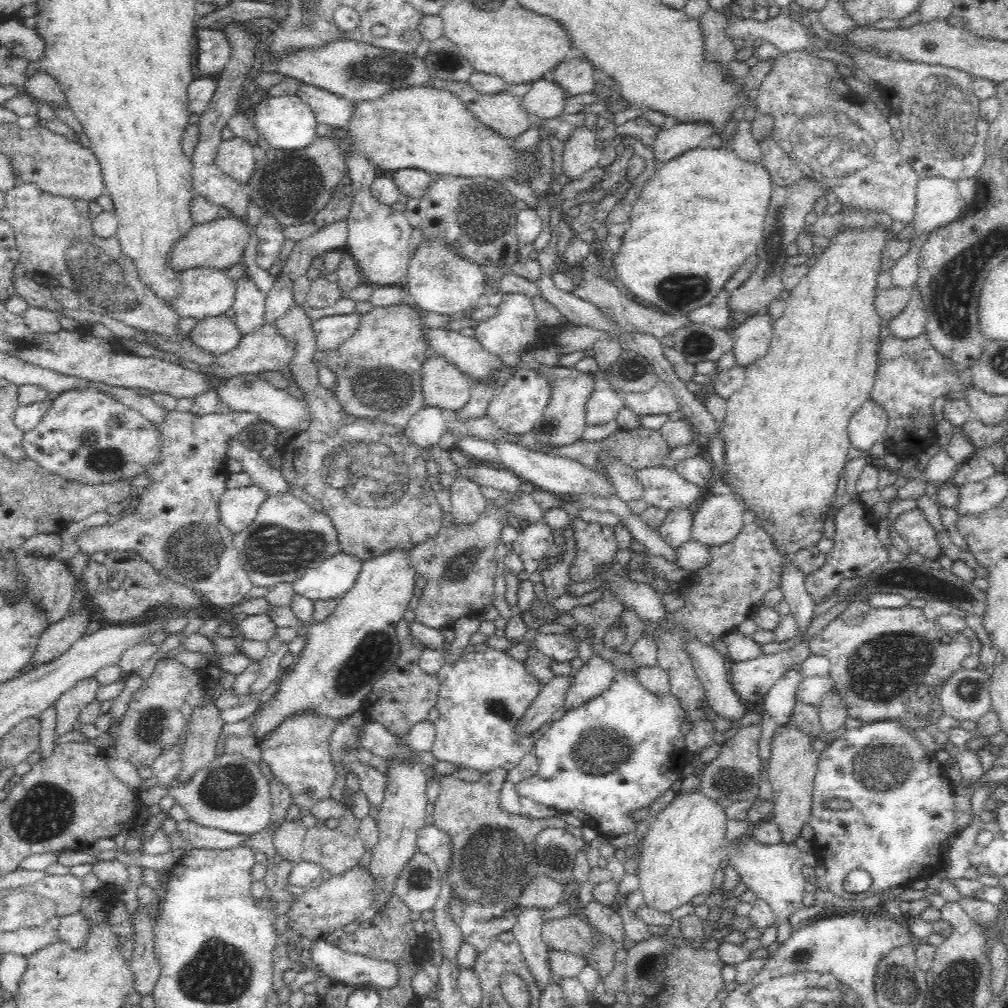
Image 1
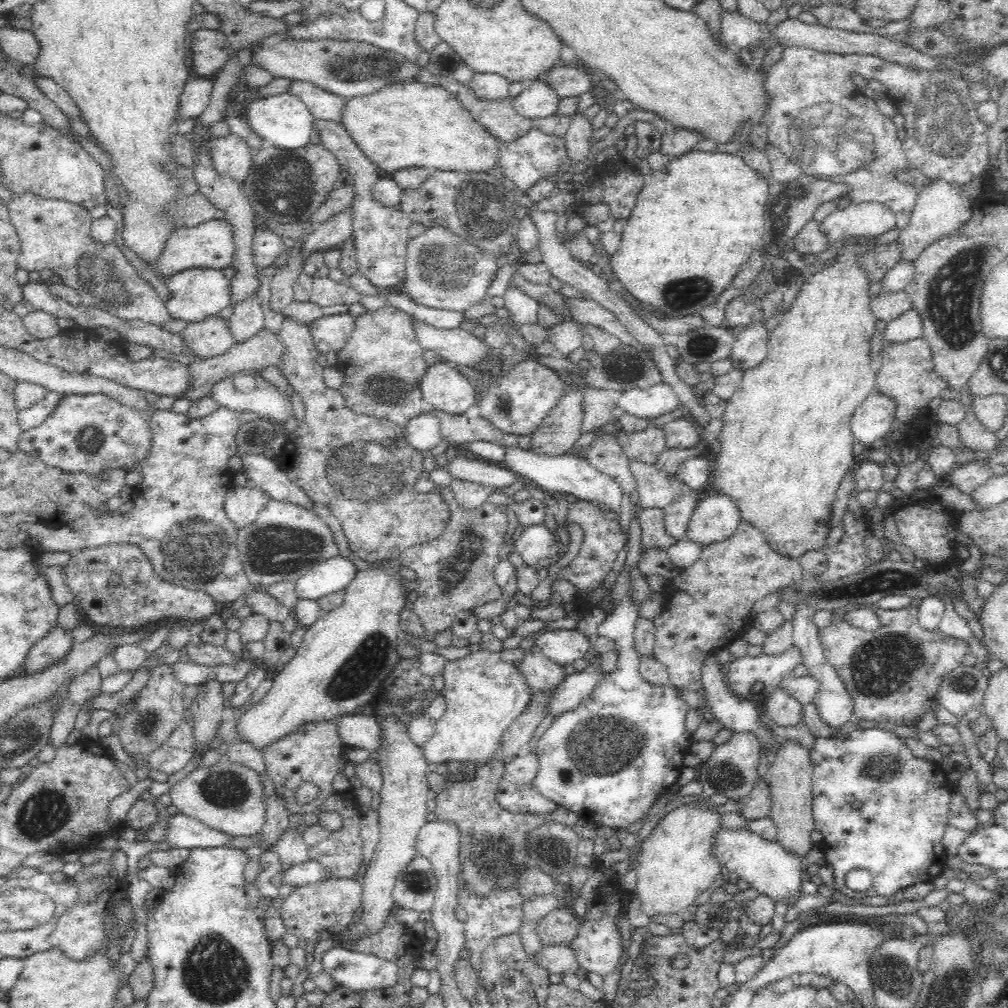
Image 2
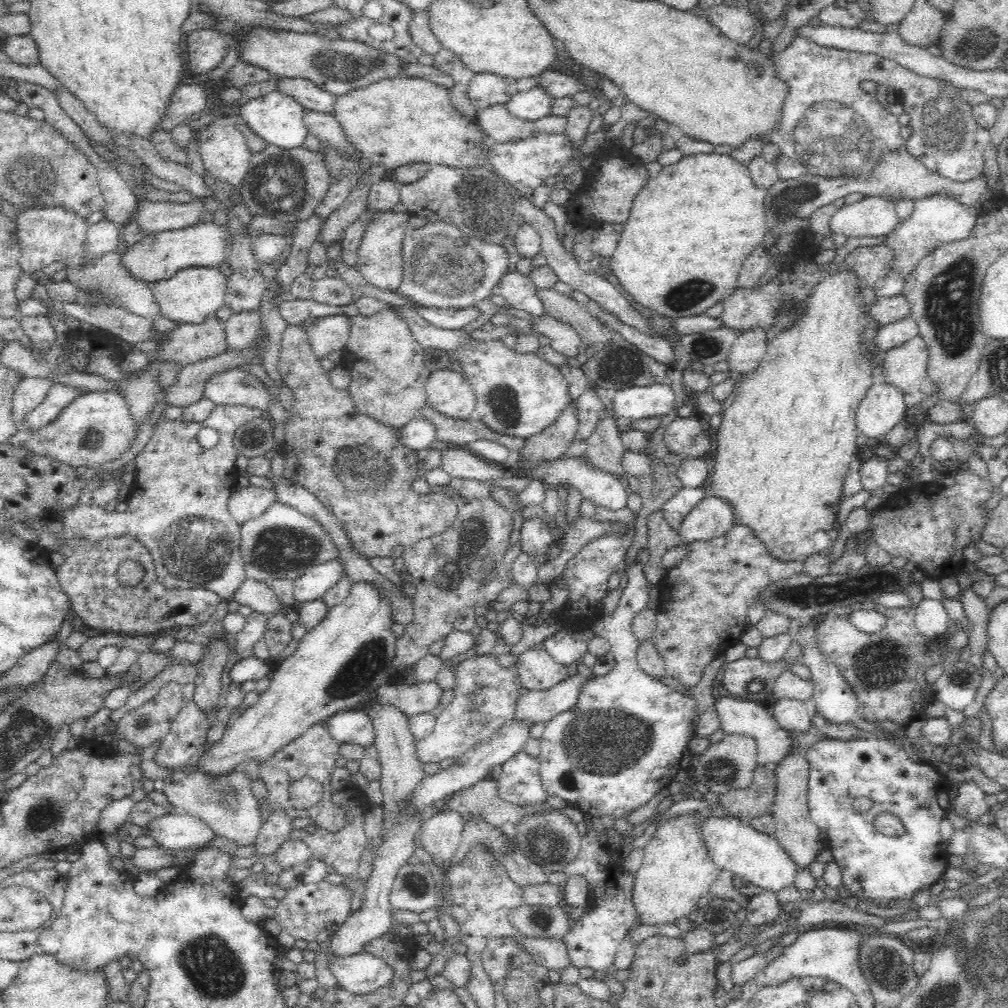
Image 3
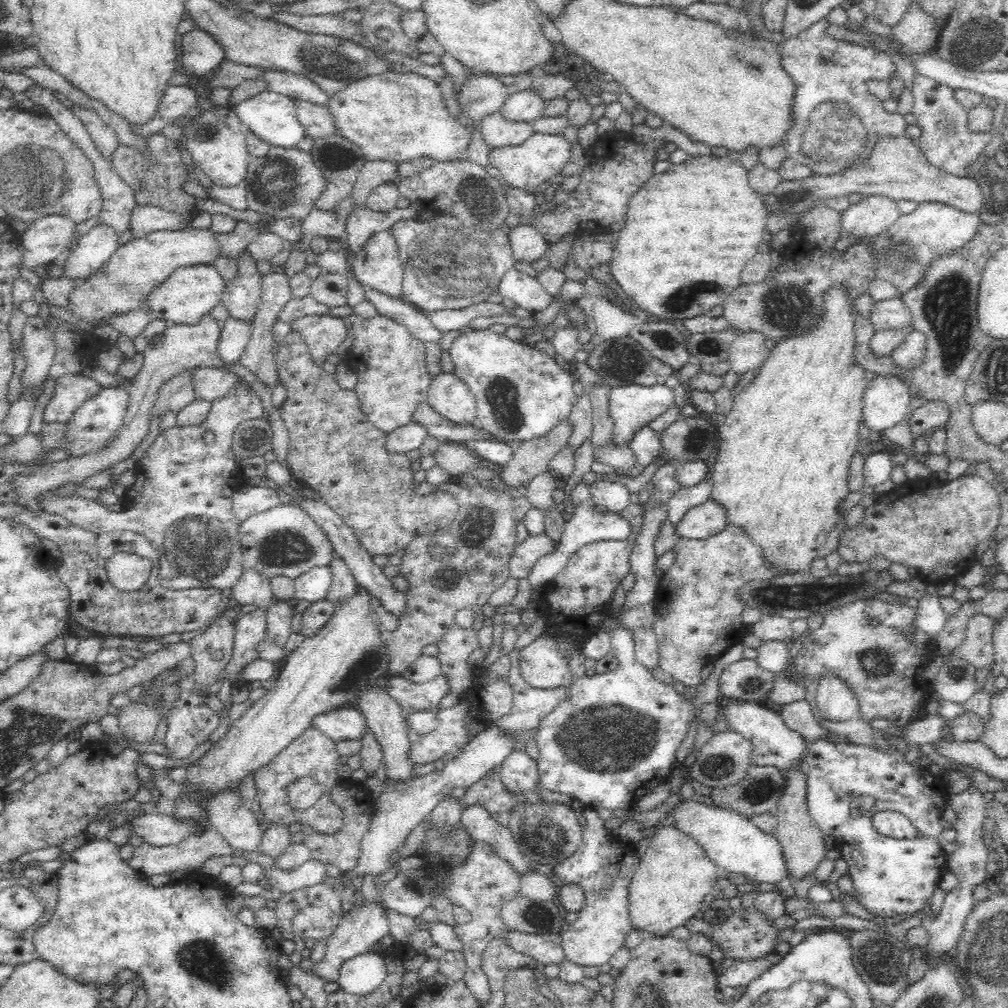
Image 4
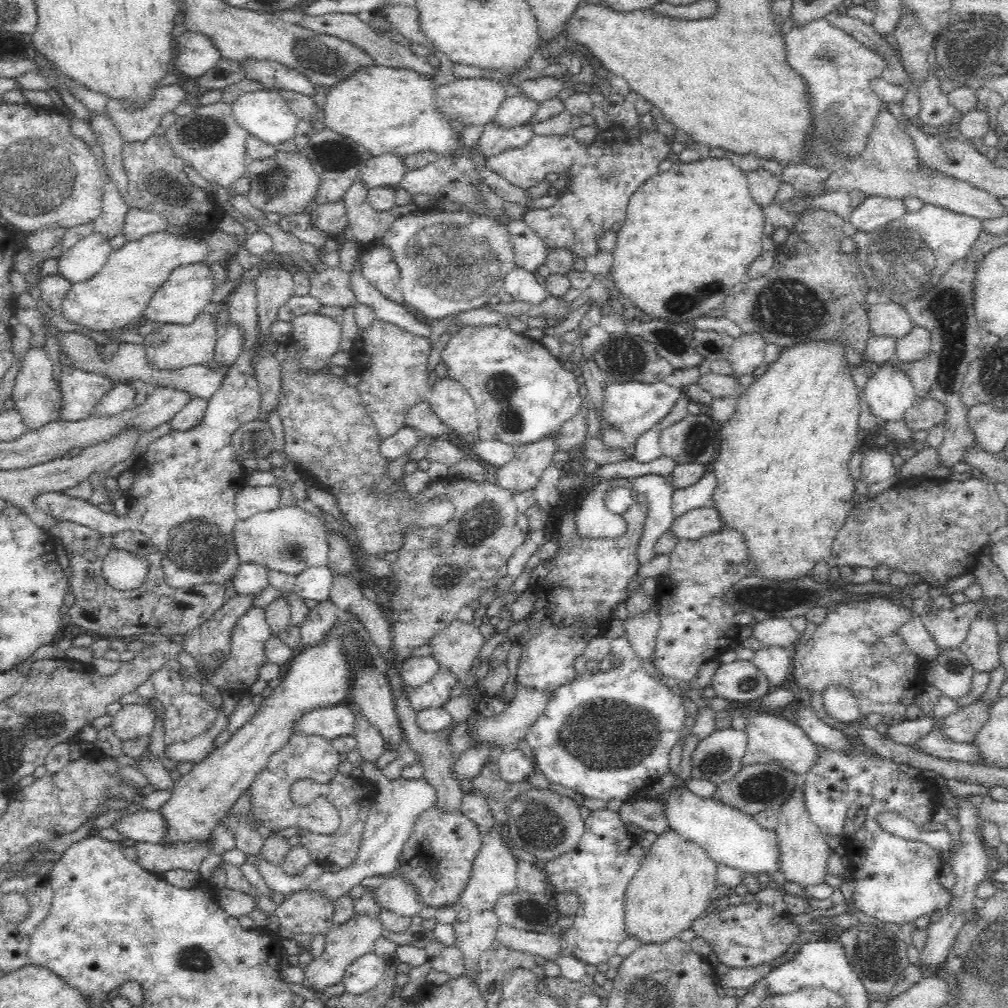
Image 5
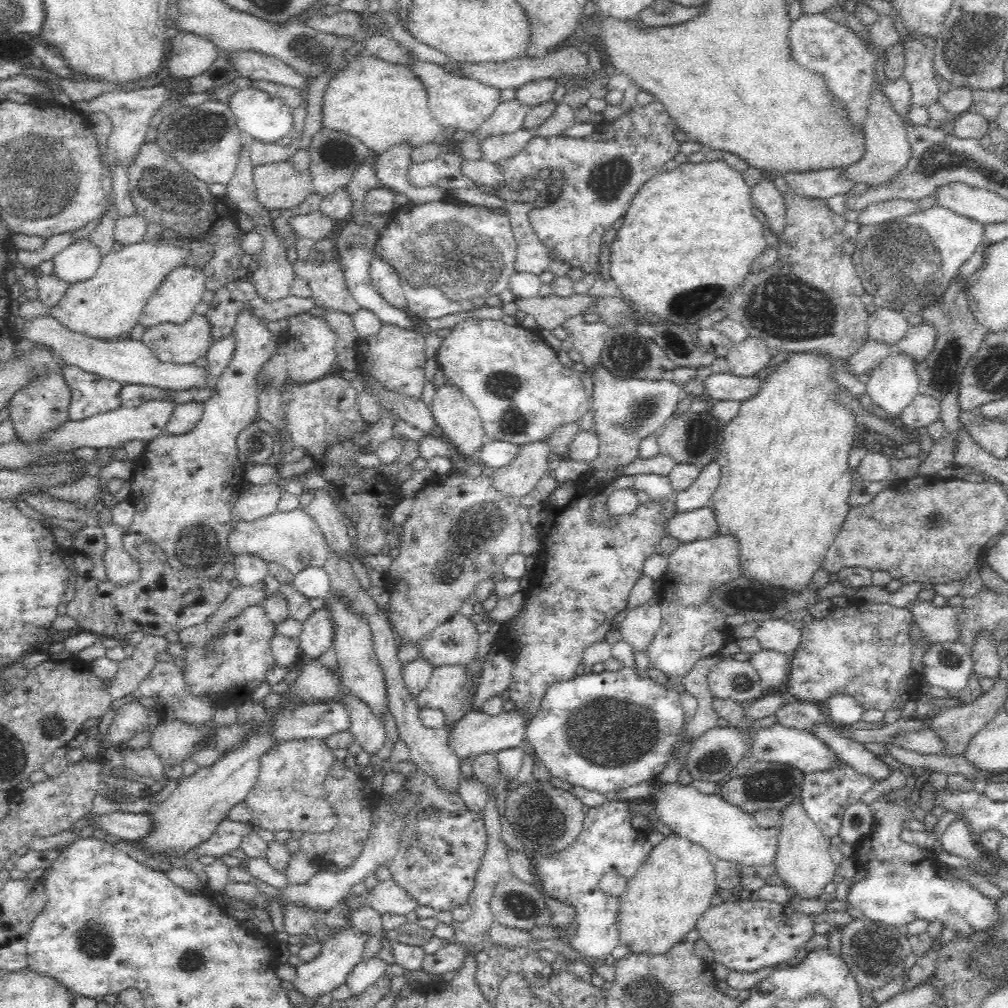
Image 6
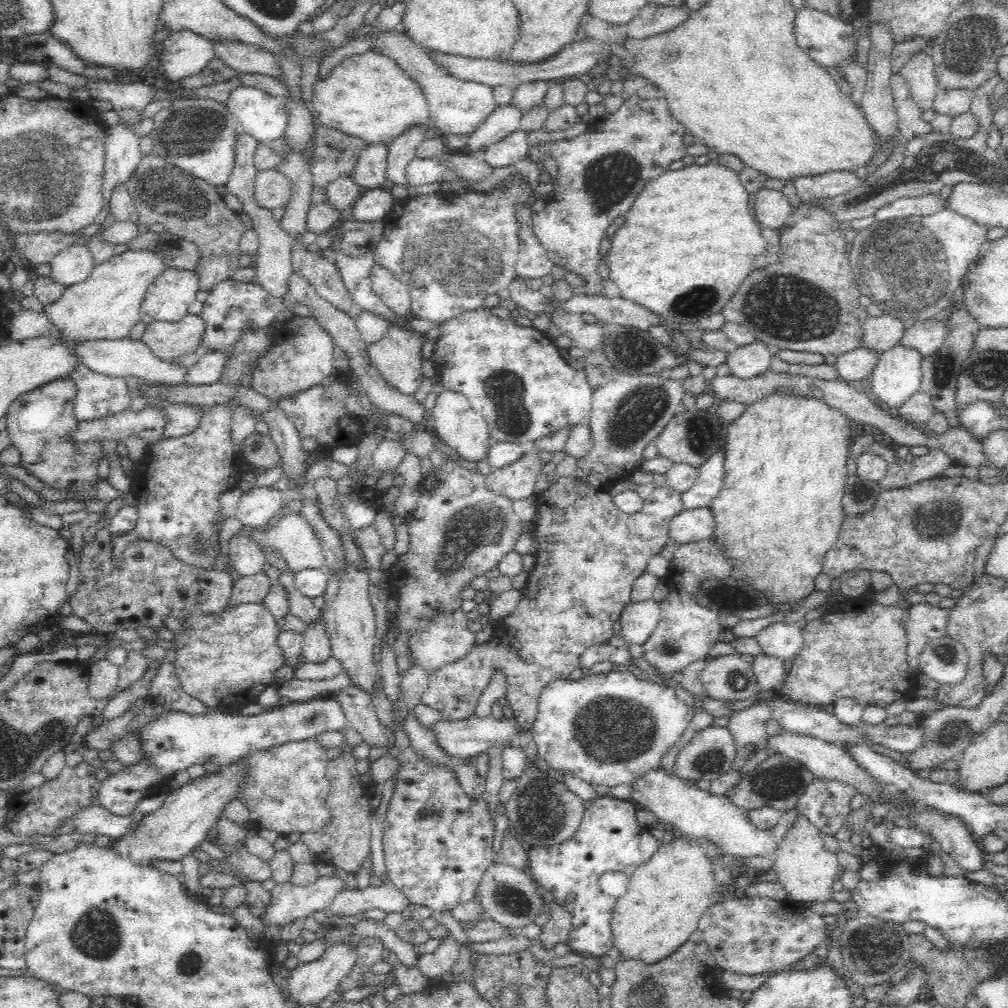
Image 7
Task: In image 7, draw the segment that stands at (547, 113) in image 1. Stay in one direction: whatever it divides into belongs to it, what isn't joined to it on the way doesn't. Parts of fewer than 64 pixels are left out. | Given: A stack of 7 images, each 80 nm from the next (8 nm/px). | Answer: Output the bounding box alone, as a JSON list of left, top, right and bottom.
[465,103,524,152]

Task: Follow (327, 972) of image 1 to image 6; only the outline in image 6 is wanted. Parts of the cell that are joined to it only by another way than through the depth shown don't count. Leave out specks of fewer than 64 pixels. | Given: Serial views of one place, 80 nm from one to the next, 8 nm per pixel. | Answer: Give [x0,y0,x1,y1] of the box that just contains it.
[346,956,389,995]

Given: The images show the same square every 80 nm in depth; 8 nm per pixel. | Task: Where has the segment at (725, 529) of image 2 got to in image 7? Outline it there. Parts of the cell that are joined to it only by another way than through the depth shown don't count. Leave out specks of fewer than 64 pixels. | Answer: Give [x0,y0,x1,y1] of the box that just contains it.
[669,507,716,545]

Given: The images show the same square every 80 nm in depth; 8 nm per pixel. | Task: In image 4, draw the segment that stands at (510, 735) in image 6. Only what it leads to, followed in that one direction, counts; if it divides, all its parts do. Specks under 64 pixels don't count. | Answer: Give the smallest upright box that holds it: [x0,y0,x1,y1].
[495,648,569,736]

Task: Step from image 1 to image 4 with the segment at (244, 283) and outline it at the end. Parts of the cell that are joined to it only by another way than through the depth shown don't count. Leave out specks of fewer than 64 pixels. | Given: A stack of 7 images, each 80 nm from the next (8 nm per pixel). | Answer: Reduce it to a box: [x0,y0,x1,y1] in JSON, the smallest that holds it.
[218,317,253,365]

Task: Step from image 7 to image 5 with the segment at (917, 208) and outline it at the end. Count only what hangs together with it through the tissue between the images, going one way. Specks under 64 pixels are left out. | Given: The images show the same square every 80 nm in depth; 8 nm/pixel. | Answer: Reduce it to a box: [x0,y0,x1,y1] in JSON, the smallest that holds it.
[847,196,905,232]

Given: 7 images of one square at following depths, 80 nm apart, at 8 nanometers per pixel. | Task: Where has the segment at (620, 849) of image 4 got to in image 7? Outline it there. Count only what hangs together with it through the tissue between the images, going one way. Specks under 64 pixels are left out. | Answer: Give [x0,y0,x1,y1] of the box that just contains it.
[527,796,665,959]

